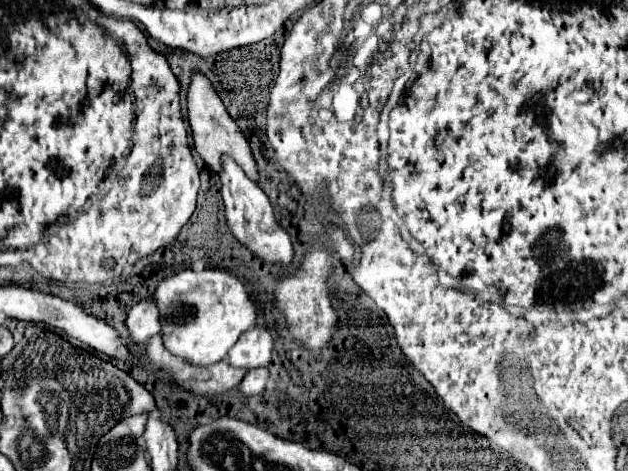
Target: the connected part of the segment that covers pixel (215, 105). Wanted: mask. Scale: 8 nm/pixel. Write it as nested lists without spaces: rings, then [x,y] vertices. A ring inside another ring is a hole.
[[[199,70],[191,72],[191,84],[189,84],[189,90],[187,90],[187,118],[189,118],[191,130],[193,130],[195,150],[201,154],[201,158],[205,160],[205,164],[213,172],[219,172],[219,168],[221,168],[221,164],[219,164],[221,154],[229,154],[245,170],[245,174],[251,180],[257,180],[257,168],[255,168],[255,160],[253,160],[247,138],[243,136],[243,132],[239,130],[235,120],[227,114],[221,98],[215,94],[207,76]]]

